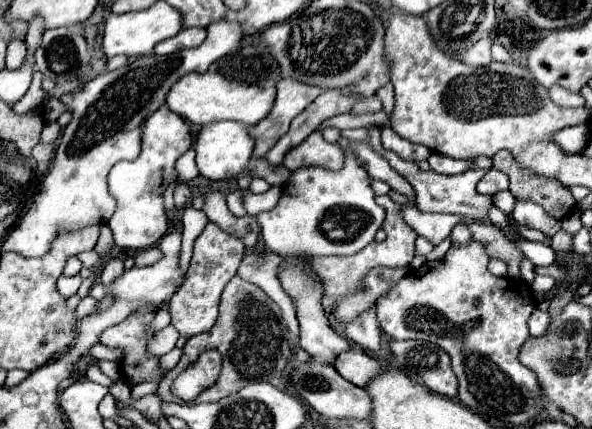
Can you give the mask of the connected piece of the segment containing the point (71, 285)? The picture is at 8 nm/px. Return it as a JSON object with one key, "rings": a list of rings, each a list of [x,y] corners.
{"rings":[[[77,274],[77,276],[73,276],[73,278],[61,276],[61,278],[59,278],[59,282],[57,282],[57,288],[59,288],[59,292],[61,292],[61,294],[65,294],[65,298],[73,296],[73,294],[79,290],[79,286],[81,286],[81,276],[79,276],[79,274]]]}

